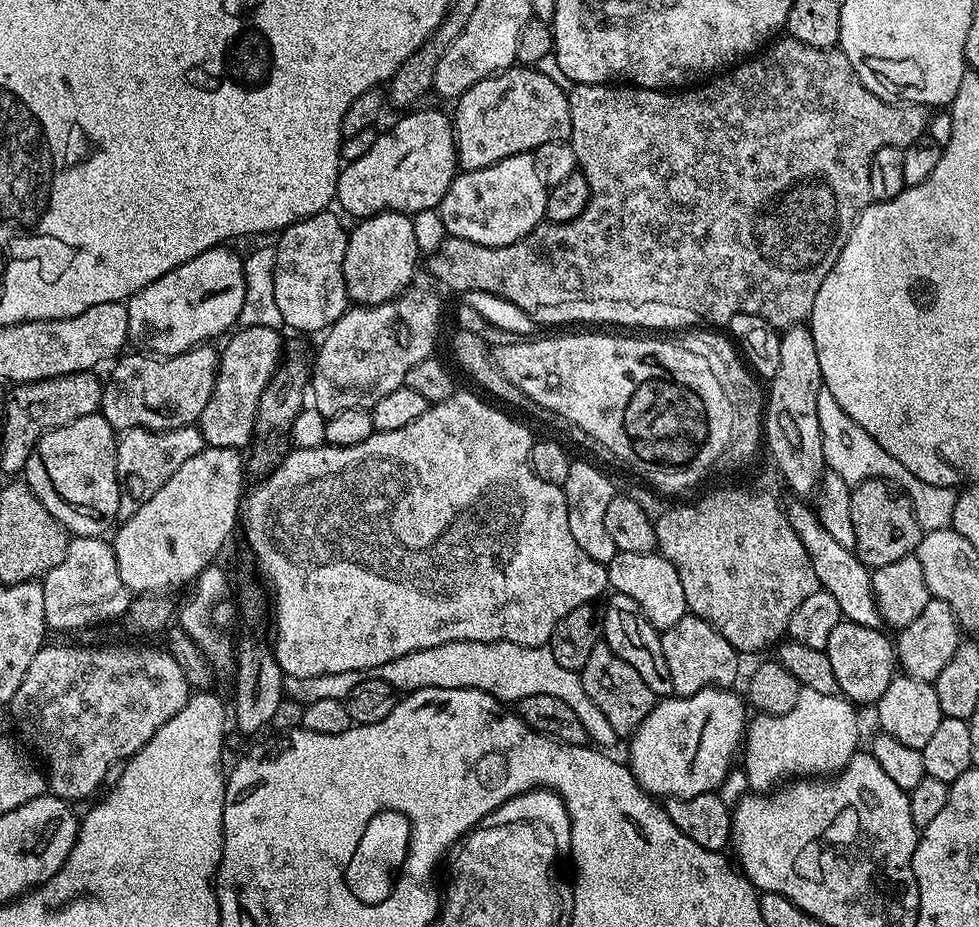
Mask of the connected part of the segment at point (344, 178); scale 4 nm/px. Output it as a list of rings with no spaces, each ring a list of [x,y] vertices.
[[[423,108],[401,115],[404,117],[389,132],[381,131],[377,135],[374,146],[370,146],[370,150],[366,150],[362,158],[349,160],[341,167],[335,198],[338,208],[340,204],[341,213],[349,212],[355,218],[363,218],[374,216],[377,212],[415,214],[428,209],[439,209],[446,190],[458,175],[456,133],[452,131],[452,122],[447,111],[435,112],[432,108]]]

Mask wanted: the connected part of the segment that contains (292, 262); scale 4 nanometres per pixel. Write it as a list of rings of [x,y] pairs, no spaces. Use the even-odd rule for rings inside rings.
[[[325,210],[305,220],[296,220],[279,233],[275,241],[276,269],[274,270],[274,302],[278,302],[278,310],[282,314],[284,324],[296,332],[323,333],[331,328],[342,314],[350,307],[346,282],[344,281],[344,259],[348,245],[348,232],[341,217],[335,211]]]

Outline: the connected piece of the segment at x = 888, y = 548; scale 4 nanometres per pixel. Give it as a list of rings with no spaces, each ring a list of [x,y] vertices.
[[[864,480],[852,488],[850,522],[854,522],[854,538],[856,539],[854,551],[856,557],[870,570],[890,566],[890,562],[898,562],[898,558],[913,555],[916,547],[920,544],[922,533],[918,526],[918,518],[914,518],[911,502],[895,484],[890,484],[886,480]]]

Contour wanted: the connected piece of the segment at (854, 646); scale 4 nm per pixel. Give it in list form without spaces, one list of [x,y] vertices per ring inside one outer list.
[[[841,619],[838,626],[830,633],[827,654],[834,678],[838,678],[840,696],[856,706],[868,704],[874,706],[886,694],[886,686],[898,674],[896,646],[891,639],[883,636],[880,628],[858,626],[858,622]]]

